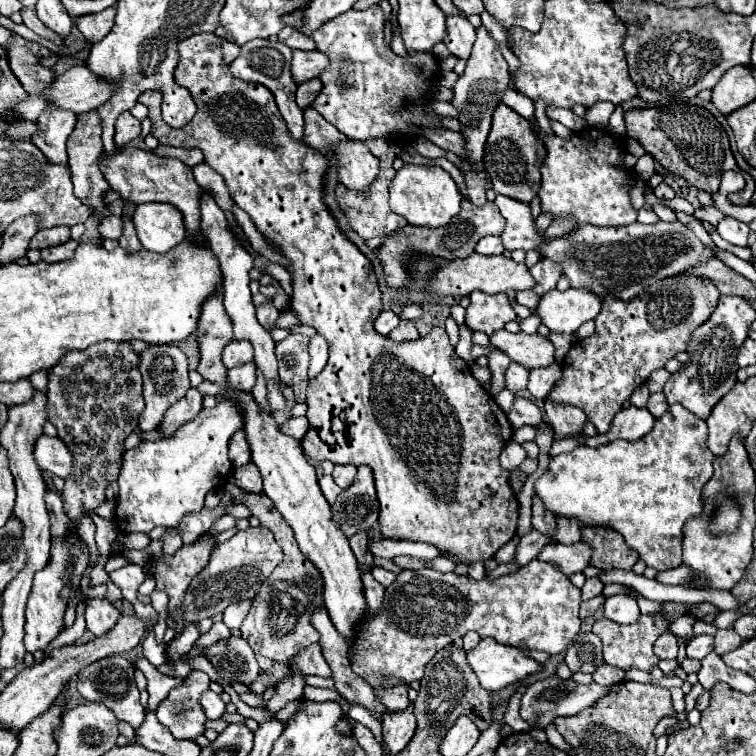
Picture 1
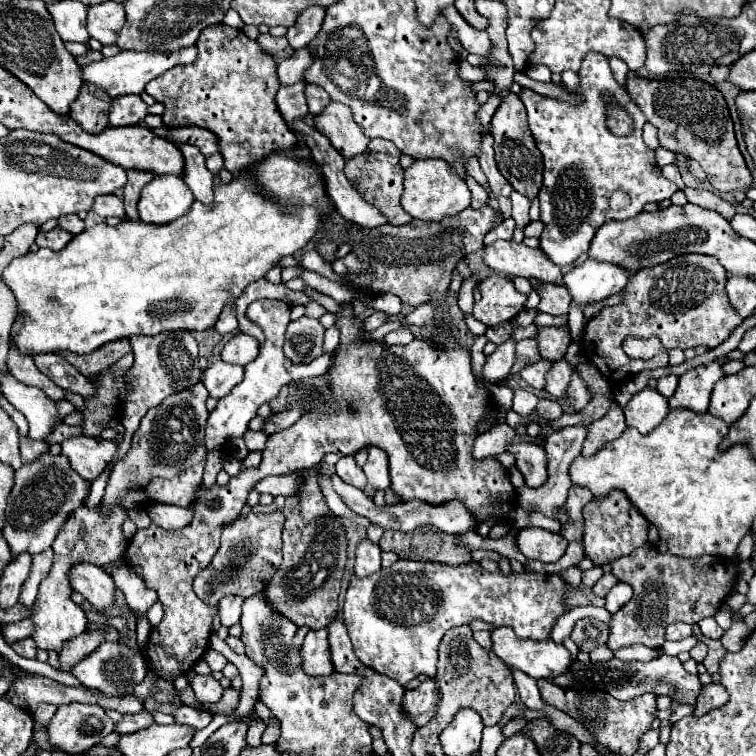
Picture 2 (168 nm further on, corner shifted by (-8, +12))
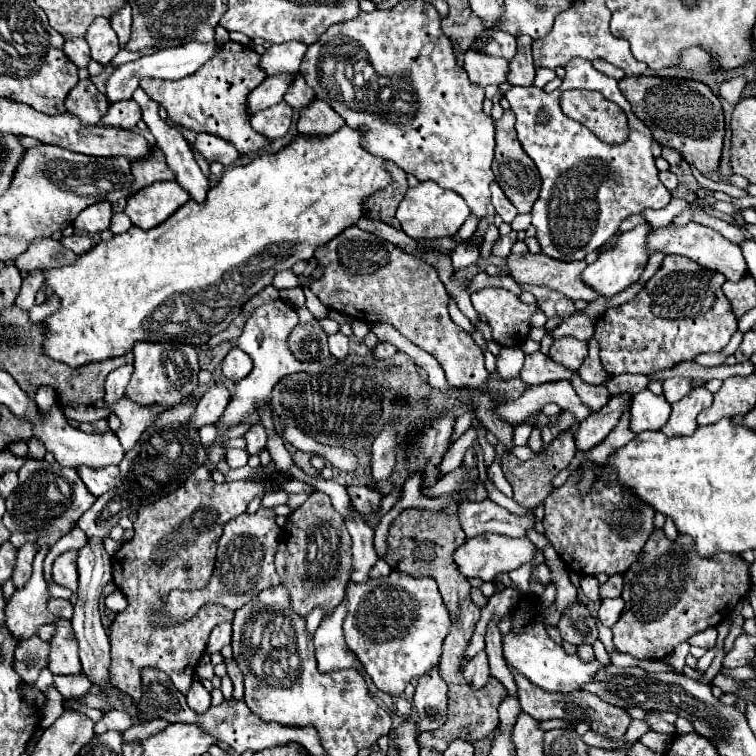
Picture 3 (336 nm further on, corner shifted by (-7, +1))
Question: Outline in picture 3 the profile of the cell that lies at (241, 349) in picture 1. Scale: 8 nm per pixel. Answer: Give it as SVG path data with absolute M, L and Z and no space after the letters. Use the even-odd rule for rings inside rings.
M233 347L227 357L223 359L223 375L231 381L241 381L243 377L247 377L253 369L253 363L251 363L251 357L241 351L239 347Z

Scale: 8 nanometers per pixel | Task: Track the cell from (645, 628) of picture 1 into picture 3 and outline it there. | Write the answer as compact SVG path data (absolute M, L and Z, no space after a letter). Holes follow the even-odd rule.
M655 529L649 541L643 547L639 559L623 573L623 591L625 609L621 619L613 625L613 643L619 653L629 653L637 659L665 659L673 653L673 649L693 637L695 633L705 631L707 627L719 625L729 619L735 605L747 595L751 589L751 573L749 563L741 555L725 555L713 553L709 557L701 557L695 551L695 543L689 535L681 535L675 541L669 541L663 529Z

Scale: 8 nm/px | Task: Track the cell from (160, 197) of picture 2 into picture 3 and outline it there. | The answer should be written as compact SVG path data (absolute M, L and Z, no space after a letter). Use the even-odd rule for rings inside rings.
M157 181L133 193L123 213L135 227L151 229L171 217L189 199L189 193L177 181Z

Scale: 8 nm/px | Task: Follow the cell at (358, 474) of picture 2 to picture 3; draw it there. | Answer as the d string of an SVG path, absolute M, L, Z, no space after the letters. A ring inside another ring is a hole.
M347 487L347 493L353 501L353 505L357 507L357 511L361 511L365 517L371 517L379 511L379 503L383 499L383 495L375 489L369 489L369 487Z

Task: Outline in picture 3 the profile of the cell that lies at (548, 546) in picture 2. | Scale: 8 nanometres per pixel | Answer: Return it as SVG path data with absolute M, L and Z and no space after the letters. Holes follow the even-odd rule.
M485 533L479 537L467 537L465 543L453 553L453 561L455 561L455 565L463 577L467 577L467 579L479 577L481 581L493 581L493 577L497 573L501 573L501 571L509 573L509 571L517 569L519 565L531 561L537 551L539 549L527 537L513 539L513 537L505 537L505 535Z

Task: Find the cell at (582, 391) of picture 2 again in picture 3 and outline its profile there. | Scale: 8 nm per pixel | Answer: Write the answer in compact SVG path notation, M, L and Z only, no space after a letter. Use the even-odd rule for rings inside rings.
M581 377L573 379L571 385L575 387L575 391L577 391L577 395L581 397L581 401L583 401L587 407L591 407L593 411L599 411L603 405L607 405L607 401L609 401L609 397L611 397L605 385L589 385L589 383L585 383Z

